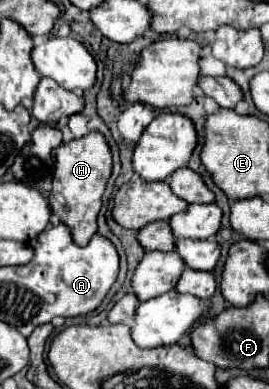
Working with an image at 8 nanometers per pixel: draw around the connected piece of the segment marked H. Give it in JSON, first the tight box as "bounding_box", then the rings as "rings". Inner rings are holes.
{"bounding_box":[49,132,113,246],"rings":[[[99,132],[87,134],[69,144],[61,144],[53,150],[55,174],[49,194],[51,212],[71,230],[71,238],[77,246],[85,246],[97,232],[97,214],[101,208],[101,196],[111,176],[113,160],[105,138]]]}

